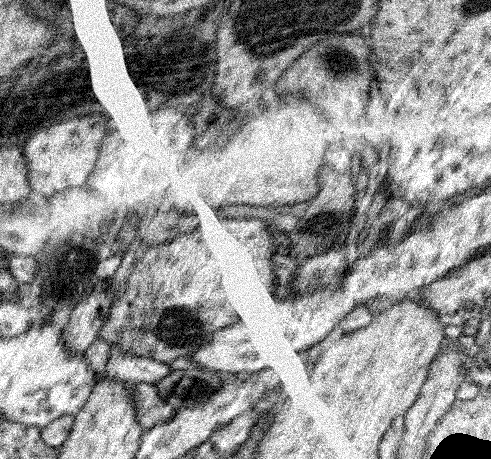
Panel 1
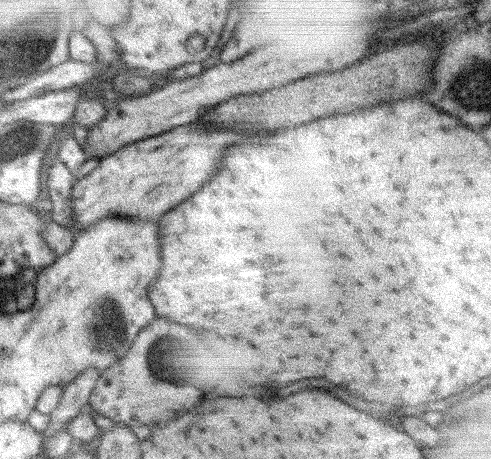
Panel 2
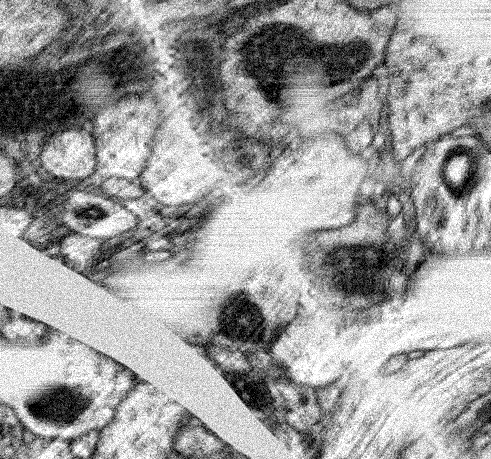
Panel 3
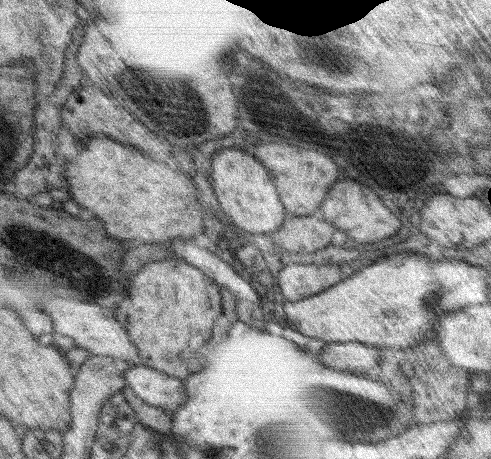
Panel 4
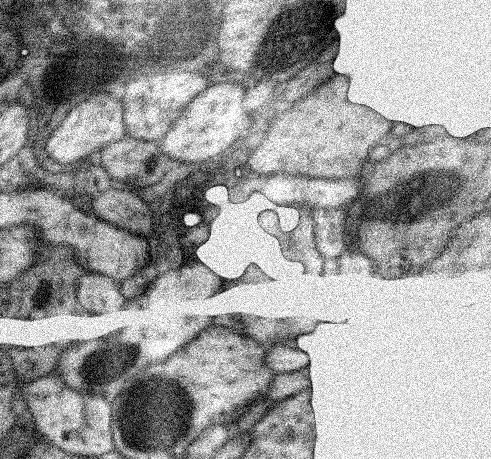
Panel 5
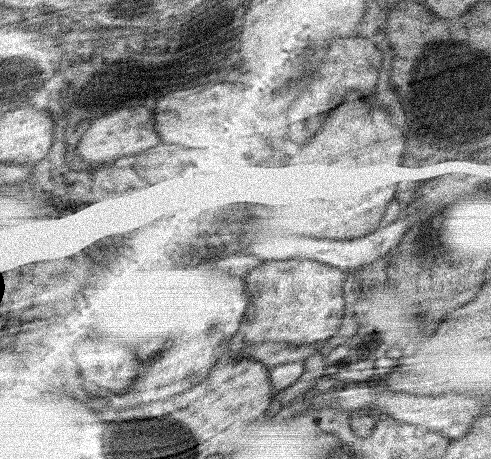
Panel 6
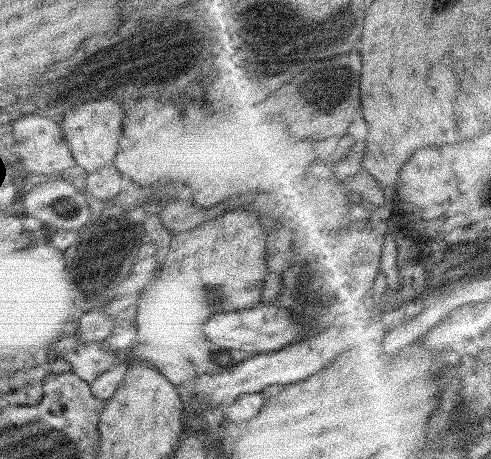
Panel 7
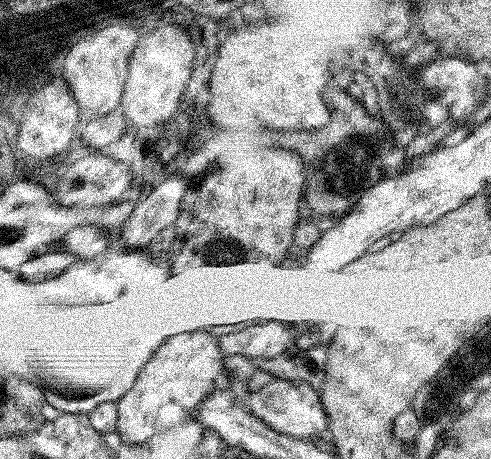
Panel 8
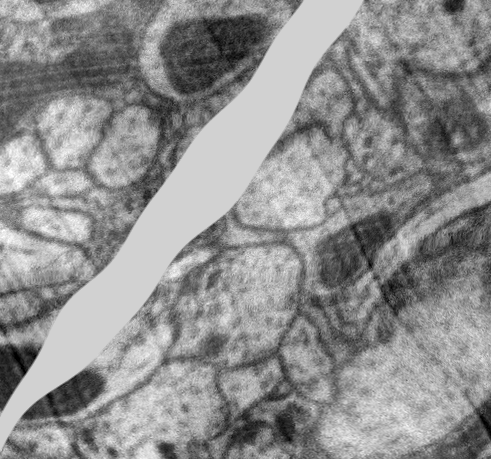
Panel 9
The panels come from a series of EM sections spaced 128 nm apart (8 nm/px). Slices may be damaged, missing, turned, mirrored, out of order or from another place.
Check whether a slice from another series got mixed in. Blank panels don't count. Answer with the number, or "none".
2

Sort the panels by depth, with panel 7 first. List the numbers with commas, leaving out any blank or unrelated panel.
7, 1, 3, 8, 9, 4, 5, 6

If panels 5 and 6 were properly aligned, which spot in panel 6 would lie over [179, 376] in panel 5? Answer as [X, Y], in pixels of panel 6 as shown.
[177, 423]

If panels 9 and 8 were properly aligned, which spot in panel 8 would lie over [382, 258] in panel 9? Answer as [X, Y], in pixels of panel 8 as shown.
[397, 172]

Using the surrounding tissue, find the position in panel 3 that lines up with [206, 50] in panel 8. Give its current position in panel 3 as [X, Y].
[258, 170]

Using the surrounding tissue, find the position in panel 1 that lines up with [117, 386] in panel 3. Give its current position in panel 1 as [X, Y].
[94, 369]

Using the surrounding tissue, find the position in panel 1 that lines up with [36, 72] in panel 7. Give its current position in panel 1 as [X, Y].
[8, 88]

